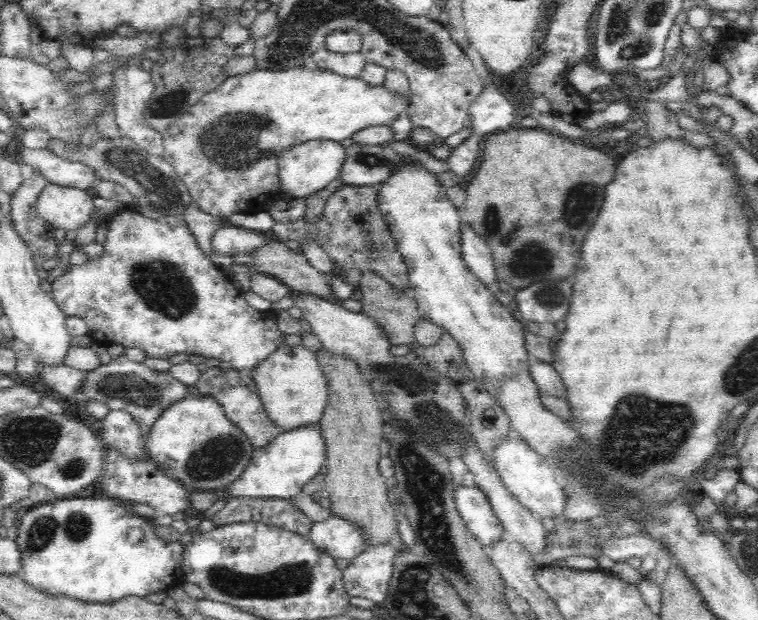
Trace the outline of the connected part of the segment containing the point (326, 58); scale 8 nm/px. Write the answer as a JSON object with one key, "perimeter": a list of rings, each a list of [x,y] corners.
{"perimeter":[[[322,45],[314,54],[311,54],[318,69],[330,71],[346,78],[356,78],[362,72],[366,64],[360,51],[353,53],[335,53],[328,51]]]}

